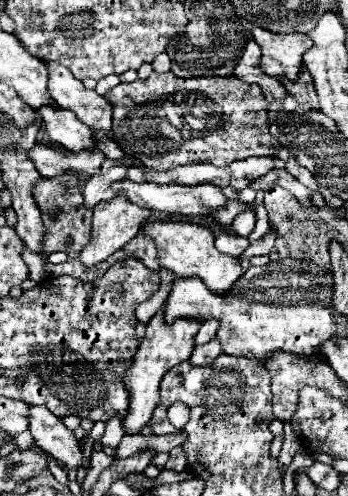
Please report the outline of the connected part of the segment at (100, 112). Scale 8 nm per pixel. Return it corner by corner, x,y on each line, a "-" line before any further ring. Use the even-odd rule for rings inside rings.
49,61
47,71
49,71
47,91
59,107
71,109
79,117
79,121
91,129
103,131
111,129
111,103
105,97
87,89
63,65

